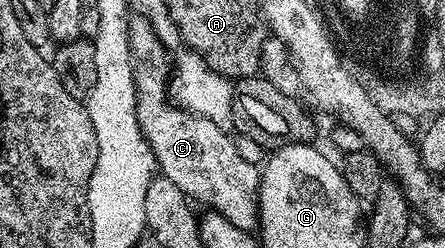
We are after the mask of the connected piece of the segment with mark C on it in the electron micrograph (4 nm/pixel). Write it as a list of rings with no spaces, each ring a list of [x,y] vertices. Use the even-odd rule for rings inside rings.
[[[132,18],[129,23],[131,33],[131,57],[135,65],[135,112],[143,138],[149,141],[151,151],[162,178],[173,181],[177,189],[196,204],[204,203],[204,208],[216,211],[225,221],[237,225],[237,229],[254,232],[259,226],[259,176],[256,164],[244,161],[237,153],[234,138],[224,128],[213,125],[200,115],[192,115],[176,105],[169,98],[169,67],[163,56],[163,47],[145,20]]]

